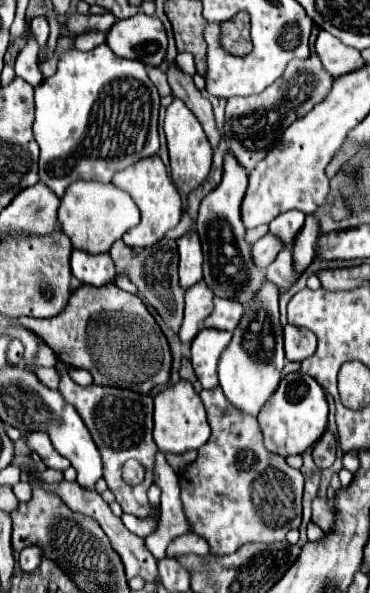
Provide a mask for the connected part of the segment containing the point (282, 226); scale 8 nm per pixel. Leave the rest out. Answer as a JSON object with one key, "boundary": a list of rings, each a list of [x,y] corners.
{"boundary":[[[287,211],[269,223],[269,231],[277,235],[277,239],[281,239],[283,247],[289,249],[293,245],[293,239],[297,237],[297,231],[301,231],[303,225],[305,225],[305,213]]]}

